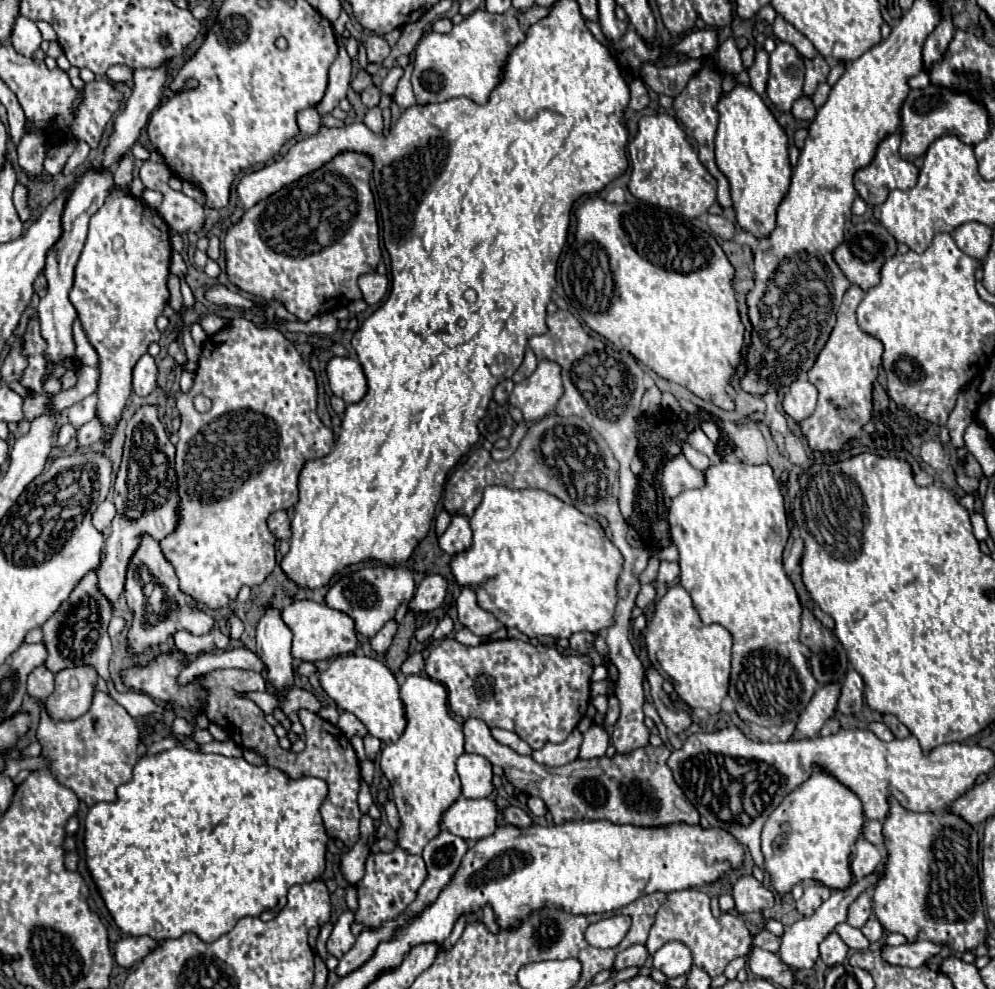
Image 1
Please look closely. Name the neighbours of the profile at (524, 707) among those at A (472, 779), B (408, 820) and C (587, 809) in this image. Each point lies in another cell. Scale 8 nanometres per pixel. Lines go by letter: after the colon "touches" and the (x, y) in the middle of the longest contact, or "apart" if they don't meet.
A: apart
B: touches (443, 687)
C: touches (480, 719)

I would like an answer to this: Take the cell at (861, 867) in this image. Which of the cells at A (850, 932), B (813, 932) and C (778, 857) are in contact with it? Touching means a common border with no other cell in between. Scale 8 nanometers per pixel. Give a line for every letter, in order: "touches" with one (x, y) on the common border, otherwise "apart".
A: apart
B: touches (869, 874)
C: touches (850, 858)

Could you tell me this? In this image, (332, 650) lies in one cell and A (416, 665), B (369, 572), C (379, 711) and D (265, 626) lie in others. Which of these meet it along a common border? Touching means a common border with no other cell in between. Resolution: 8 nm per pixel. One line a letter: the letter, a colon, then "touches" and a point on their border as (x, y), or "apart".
A: apart
B: touches (343, 613)
C: touches (342, 655)
D: touches (291, 633)

